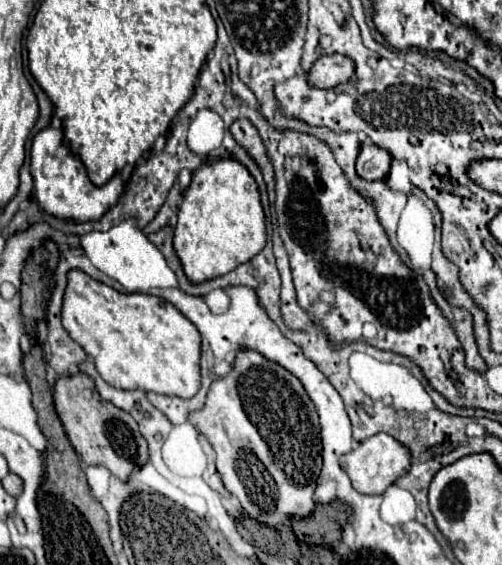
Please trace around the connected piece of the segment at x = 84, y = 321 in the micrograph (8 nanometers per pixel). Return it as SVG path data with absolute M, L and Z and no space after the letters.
M81 271L69 273L69 285L65 291L65 303L63 303L63 325L73 341L77 341L87 355L93 357L93 363L99 371L99 375L113 385L115 389L125 391L153 391L167 397L181 397L191 399L197 395L201 387L201 337L197 333L197 327L177 313L177 309L159 297L153 295L123 295L91 277L87 277Z

